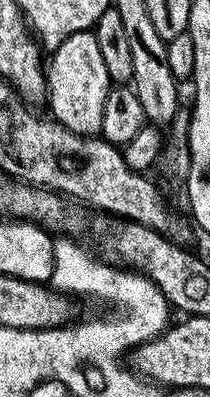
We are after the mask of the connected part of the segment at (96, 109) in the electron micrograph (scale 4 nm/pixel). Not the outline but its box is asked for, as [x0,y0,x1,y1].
[45,30,113,136]

